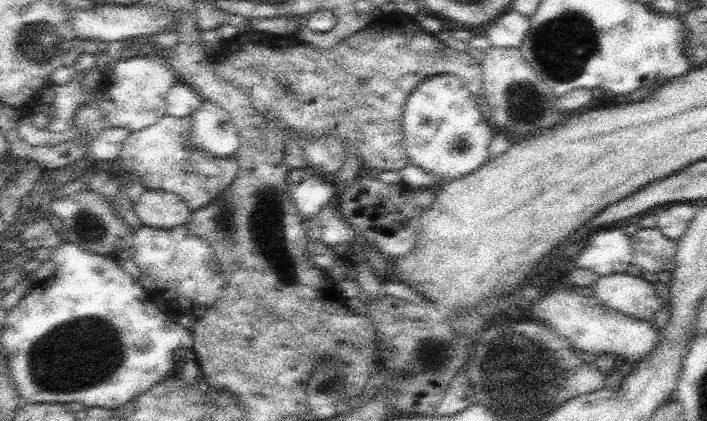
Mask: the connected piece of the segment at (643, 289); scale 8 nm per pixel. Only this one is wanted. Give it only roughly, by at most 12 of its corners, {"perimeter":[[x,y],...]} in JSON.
{"perimeter":[[636,270],[599,277],[594,297],[638,320],[666,303]]}

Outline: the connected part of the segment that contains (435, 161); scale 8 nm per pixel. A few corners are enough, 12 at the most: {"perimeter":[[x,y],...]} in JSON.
{"perimeter":[[458,76],[404,106],[410,163],[444,186],[479,170],[496,135]]}

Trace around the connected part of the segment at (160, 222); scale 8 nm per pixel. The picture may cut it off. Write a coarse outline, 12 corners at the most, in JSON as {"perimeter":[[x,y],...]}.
{"perimeter":[[144,190],[133,210],[145,227],[184,227],[184,200]]}

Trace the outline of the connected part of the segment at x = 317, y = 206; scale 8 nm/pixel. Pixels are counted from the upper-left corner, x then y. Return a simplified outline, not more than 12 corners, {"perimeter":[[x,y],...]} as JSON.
{"perimeter":[[317,172],[292,194],[303,219],[317,219],[336,196],[334,179]]}

